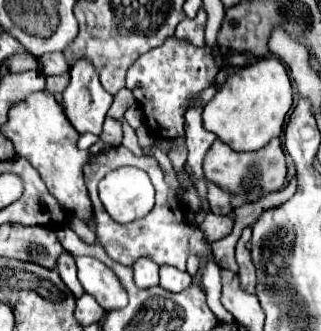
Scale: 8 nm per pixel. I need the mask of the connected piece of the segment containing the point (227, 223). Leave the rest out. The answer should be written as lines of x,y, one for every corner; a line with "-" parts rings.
210,211
206,213
204,221
200,223
200,229
202,229
208,243
214,243
214,241
226,237
232,231
232,227
234,227
234,219
230,215
222,217
222,215
214,215

